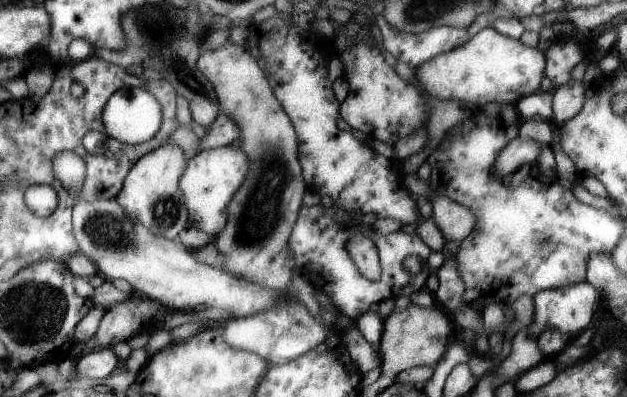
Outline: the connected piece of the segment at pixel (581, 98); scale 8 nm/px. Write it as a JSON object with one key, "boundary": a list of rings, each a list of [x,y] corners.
{"boundary":[[[575,80],[552,89],[553,125],[564,125],[581,111],[585,103],[585,92],[583,83]]]}

